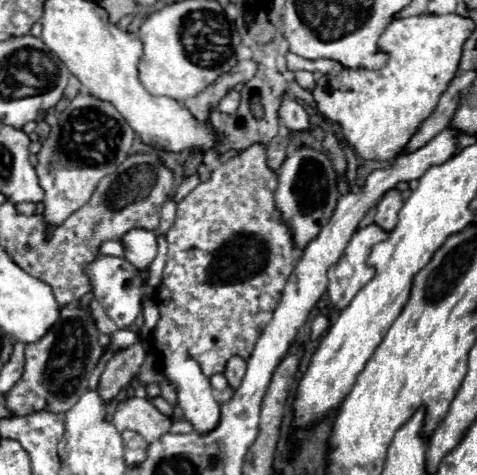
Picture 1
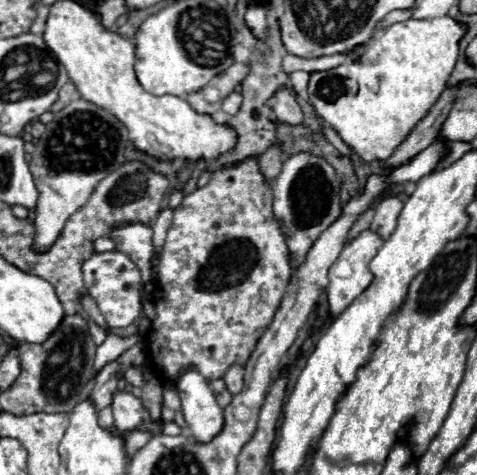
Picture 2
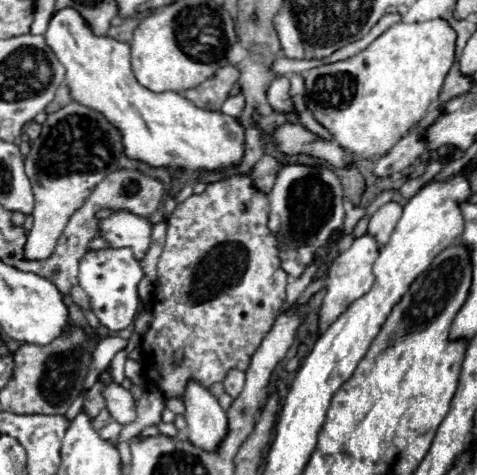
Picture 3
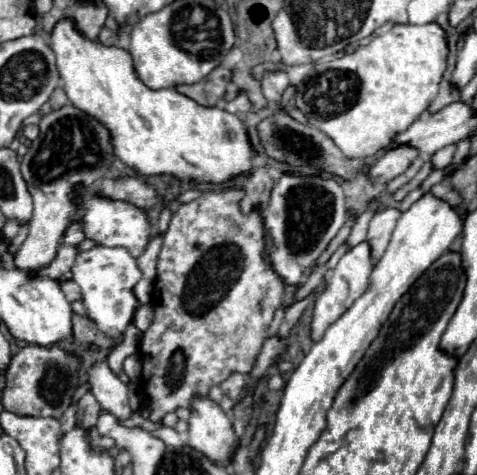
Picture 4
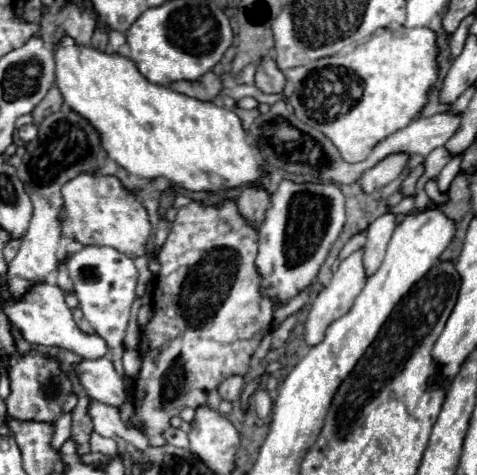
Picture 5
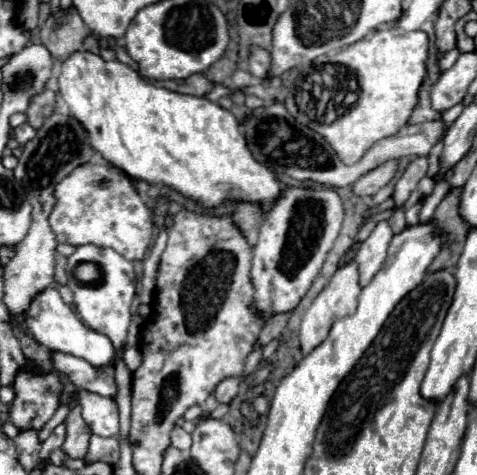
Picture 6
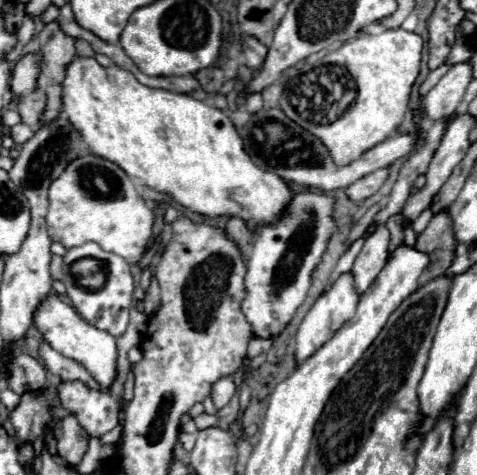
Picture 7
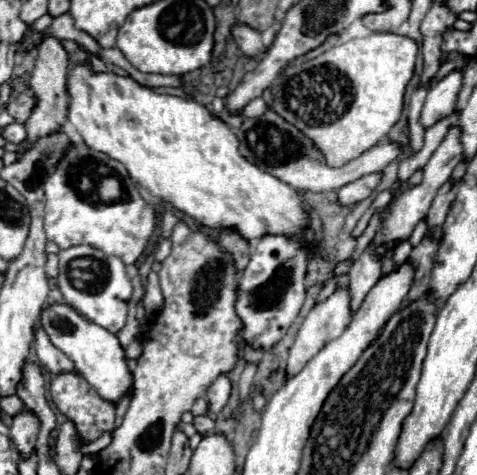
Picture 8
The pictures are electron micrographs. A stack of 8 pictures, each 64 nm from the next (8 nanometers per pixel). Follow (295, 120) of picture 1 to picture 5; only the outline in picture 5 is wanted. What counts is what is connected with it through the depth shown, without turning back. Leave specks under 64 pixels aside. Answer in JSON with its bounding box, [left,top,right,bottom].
[256,58,286,94]

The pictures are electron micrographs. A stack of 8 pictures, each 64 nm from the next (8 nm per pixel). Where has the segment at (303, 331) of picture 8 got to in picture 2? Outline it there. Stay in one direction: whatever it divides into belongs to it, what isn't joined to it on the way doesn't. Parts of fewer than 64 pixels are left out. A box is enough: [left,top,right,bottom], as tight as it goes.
[328,230,384,316]

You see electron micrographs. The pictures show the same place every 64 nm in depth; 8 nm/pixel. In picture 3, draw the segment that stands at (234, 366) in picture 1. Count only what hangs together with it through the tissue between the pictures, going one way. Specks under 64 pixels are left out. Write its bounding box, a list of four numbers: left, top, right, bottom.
[224,370,244,398]

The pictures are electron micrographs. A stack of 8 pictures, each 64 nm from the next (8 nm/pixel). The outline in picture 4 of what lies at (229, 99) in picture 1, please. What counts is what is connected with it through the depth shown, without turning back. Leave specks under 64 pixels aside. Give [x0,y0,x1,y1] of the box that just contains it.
[224,92,250,114]

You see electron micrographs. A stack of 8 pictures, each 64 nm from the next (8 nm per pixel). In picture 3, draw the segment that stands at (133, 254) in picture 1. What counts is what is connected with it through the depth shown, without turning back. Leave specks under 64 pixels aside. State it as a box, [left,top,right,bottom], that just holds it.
[96,210,152,260]

